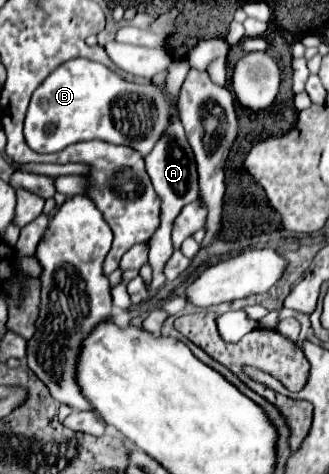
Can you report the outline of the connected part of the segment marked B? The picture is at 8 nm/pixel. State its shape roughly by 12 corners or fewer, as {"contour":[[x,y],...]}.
{"contour":[[91,59],[33,93],[37,153],[101,139],[147,155],[169,123],[153,83]]}

